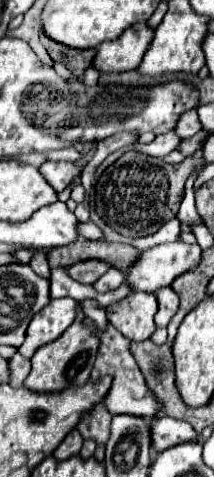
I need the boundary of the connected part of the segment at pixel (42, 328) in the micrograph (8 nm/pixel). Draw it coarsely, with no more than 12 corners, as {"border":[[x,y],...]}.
{"border":[[70,297],[50,301],[28,325],[18,349],[32,359],[76,319]]}

